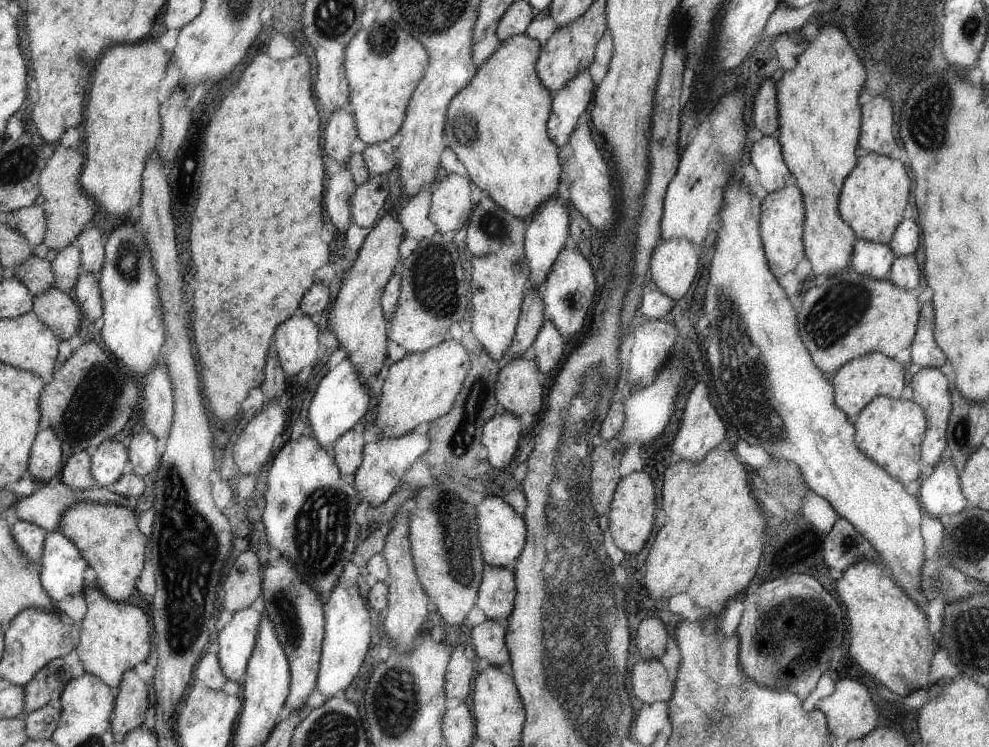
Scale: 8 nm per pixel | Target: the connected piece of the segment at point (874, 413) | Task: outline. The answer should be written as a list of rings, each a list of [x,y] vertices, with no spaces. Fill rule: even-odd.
[[[878,396],[861,411],[854,422],[856,442],[861,450],[894,478],[906,485],[920,478],[920,442],[926,431],[926,416],[917,403]]]

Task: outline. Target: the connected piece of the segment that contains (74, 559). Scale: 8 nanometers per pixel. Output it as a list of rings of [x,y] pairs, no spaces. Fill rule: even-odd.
[[[58,530],[52,531],[39,560],[41,583],[55,602],[74,598],[82,592],[82,574],[88,564],[72,540]]]

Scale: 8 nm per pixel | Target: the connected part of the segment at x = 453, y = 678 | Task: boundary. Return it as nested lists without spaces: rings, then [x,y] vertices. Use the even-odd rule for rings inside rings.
[[[456,646],[446,678],[446,695],[449,698],[464,700],[472,692],[472,678],[474,678],[474,668],[470,658],[466,656],[466,648]]]

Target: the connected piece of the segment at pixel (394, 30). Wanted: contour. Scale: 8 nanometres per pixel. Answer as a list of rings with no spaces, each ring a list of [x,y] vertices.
[[[374,22],[370,28],[362,28],[345,49],[345,78],[349,85],[348,107],[353,114],[357,137],[367,145],[374,145],[392,138],[401,131],[409,101],[416,86],[429,66],[429,57],[424,46],[412,35],[406,34],[396,22]]]

